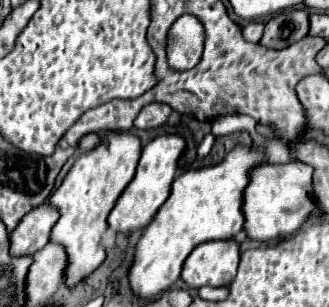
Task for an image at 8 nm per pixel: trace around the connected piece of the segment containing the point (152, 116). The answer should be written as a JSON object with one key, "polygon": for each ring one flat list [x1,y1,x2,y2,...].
{"polygon":[[149,103,147,107,141,109,141,113,135,119,137,129,153,129,153,127,161,127,167,123,171,115,171,107,169,105,159,105,159,103]]}

